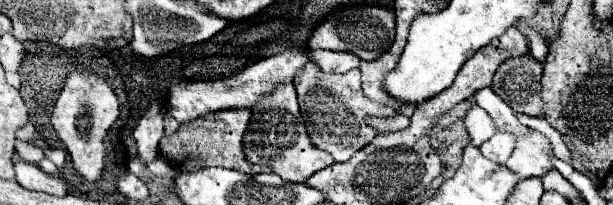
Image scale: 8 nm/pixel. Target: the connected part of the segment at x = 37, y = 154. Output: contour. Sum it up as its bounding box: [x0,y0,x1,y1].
[16,141,44,165]

